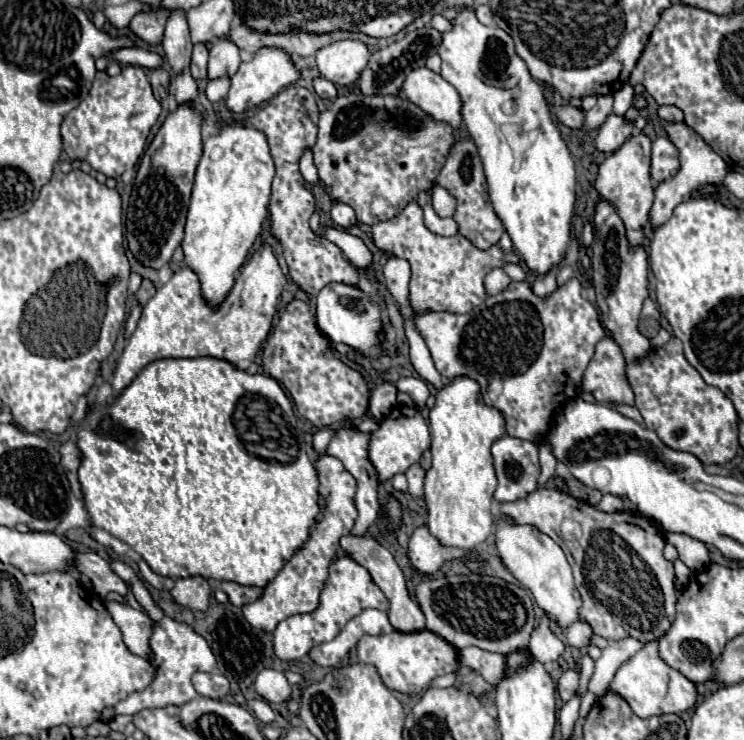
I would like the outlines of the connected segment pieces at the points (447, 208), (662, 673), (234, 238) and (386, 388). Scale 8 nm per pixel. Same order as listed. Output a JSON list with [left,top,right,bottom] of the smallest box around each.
[[432,185,456,217],[608,641,696,719],[182,123,274,305],[370,383,398,421]]

